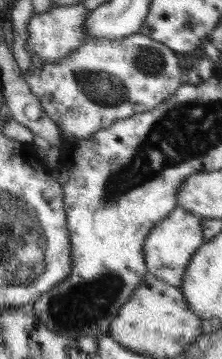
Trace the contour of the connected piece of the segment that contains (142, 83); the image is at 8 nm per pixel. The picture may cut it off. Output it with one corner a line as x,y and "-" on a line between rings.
140,32
118,40
87,39
56,62
44,62
40,69
33,65
26,68
22,79
58,125
63,140
71,143
88,139
116,120
154,109
184,83
176,52

